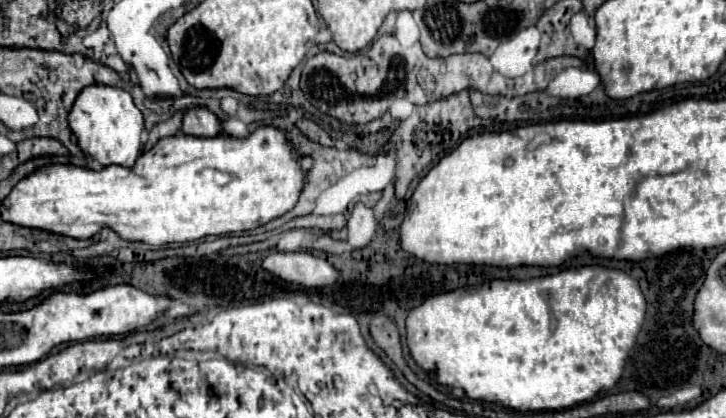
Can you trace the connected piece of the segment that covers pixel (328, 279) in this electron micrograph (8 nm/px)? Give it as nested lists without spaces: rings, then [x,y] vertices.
[[[295,251],[295,253],[271,253],[269,257],[263,259],[263,269],[281,277],[283,281],[289,283],[297,283],[297,285],[305,285],[305,287],[323,287],[323,285],[331,285],[337,281],[339,273],[321,257],[313,257],[311,253],[303,253],[303,251]]]

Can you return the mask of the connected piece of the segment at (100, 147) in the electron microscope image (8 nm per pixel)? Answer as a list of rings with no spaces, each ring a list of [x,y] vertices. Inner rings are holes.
[[[89,85],[85,87],[69,113],[69,125],[77,137],[77,143],[83,153],[91,159],[97,159],[101,165],[123,165],[133,167],[141,153],[141,133],[143,133],[143,115],[135,107],[131,95],[125,89],[107,87],[107,85]]]

